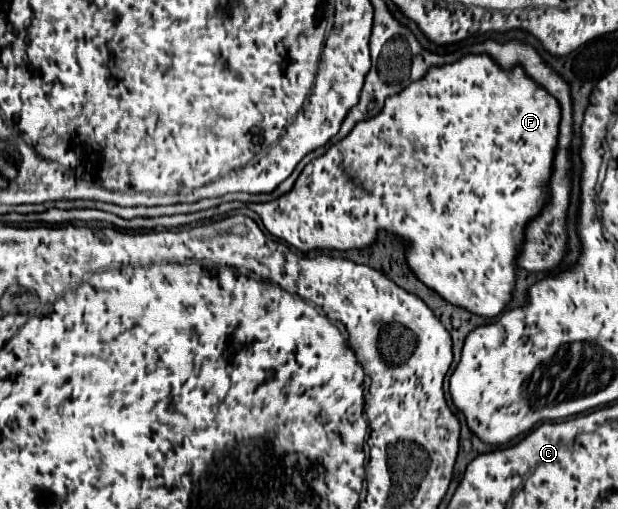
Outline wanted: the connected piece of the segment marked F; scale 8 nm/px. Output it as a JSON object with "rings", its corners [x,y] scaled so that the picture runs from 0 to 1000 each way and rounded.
{"rings":[[[754,108],[744,120],[722,128],[722,132],[699,132],[693,147],[673,163],[663,163],[660,175],[650,183],[631,191],[621,206],[621,214],[589,238],[579,242],[563,269],[537,285],[528,305],[508,312],[505,320],[495,324],[495,332],[485,340],[479,352],[472,375],[463,383],[437,395],[437,399],[401,399],[408,415],[414,415],[430,442],[435,458],[443,466],[469,477],[482,493],[505,493],[505,489],[544,489],[544,493],[563,493],[563,489],[586,489],[595,485],[605,470],[612,450],[625,450],[641,462],[654,462],[654,470],[663,473],[660,489],[660,521],[673,536],[673,544],[702,568],[709,580],[715,580],[722,591],[744,599],[770,619],[783,623],[803,623],[812,615],[816,599],[825,591],[825,576],[832,568],[832,505],[838,497],[841,473],[848,466],[848,446],[851,438],[877,411],[880,395],[887,395],[888,367],[883,367],[883,352],[890,352],[893,340],[893,312],[896,312],[896,289],[900,289],[900,269],[903,269],[903,242],[906,242],[906,210],[896,191],[890,191],[877,171],[871,171],[864,159],[858,159],[841,136],[828,139],[812,139],[806,128],[790,112],[790,108]]]}

